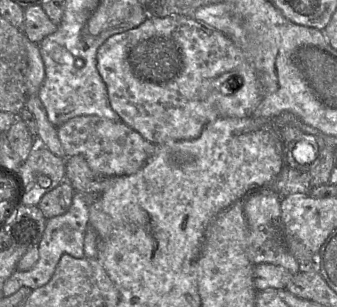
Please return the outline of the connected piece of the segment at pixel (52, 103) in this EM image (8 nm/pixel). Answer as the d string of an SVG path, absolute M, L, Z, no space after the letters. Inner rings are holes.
M101 45L96 49L94 49L94 47L88 48L86 52L89 54L85 57L88 58L88 60L84 61L85 67L83 66L84 63L82 58L76 58L74 54L69 54L66 50L63 50L62 53L56 53L52 55L52 57L51 51L54 46L48 46L47 50L43 51L44 56L42 56L42 58L45 66L45 79L38 95L46 109L49 121L54 126L59 127L73 117L84 115L97 115L113 121L121 120L120 116L110 106L106 84L97 68L97 51L100 46Z

